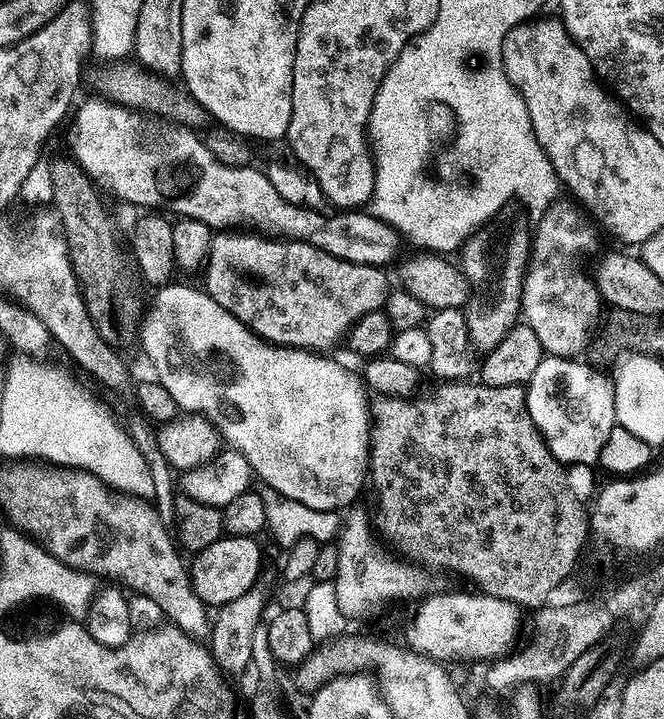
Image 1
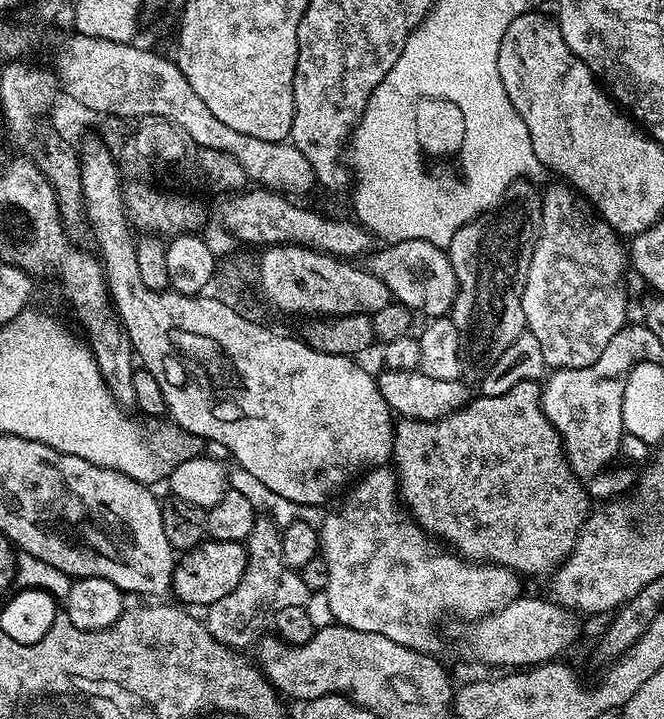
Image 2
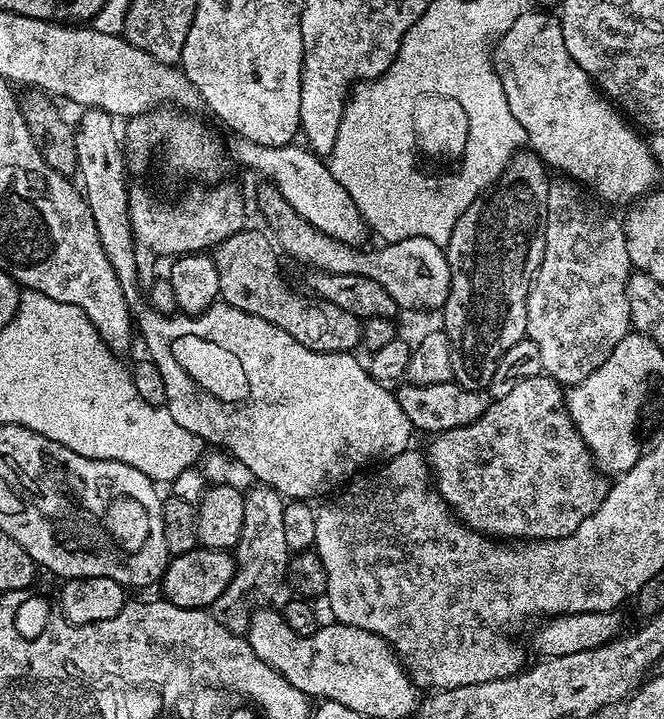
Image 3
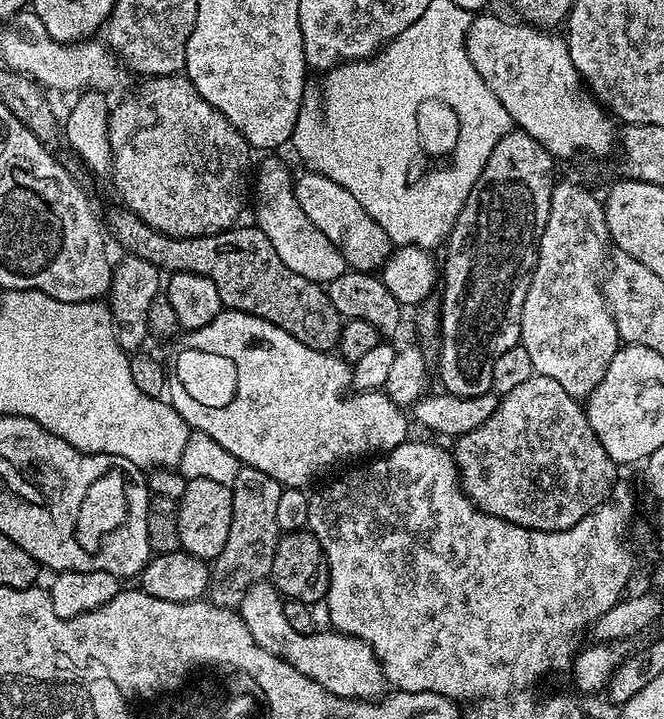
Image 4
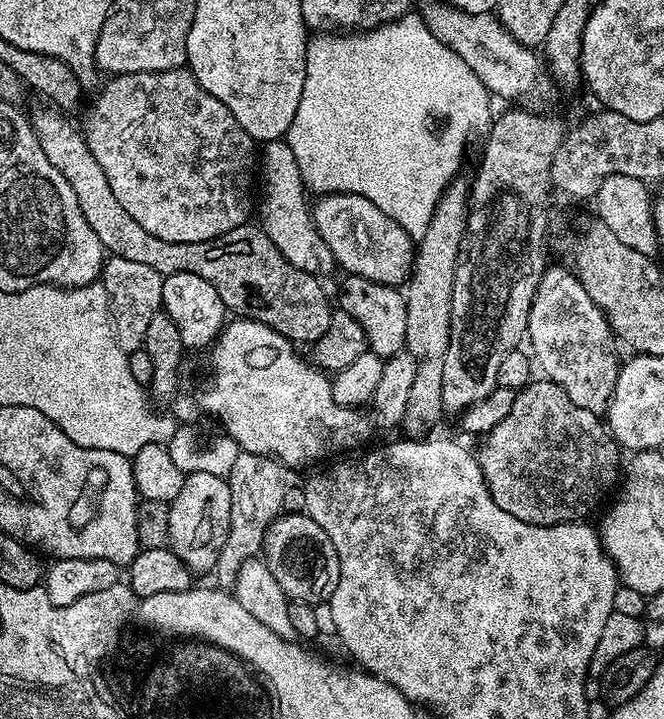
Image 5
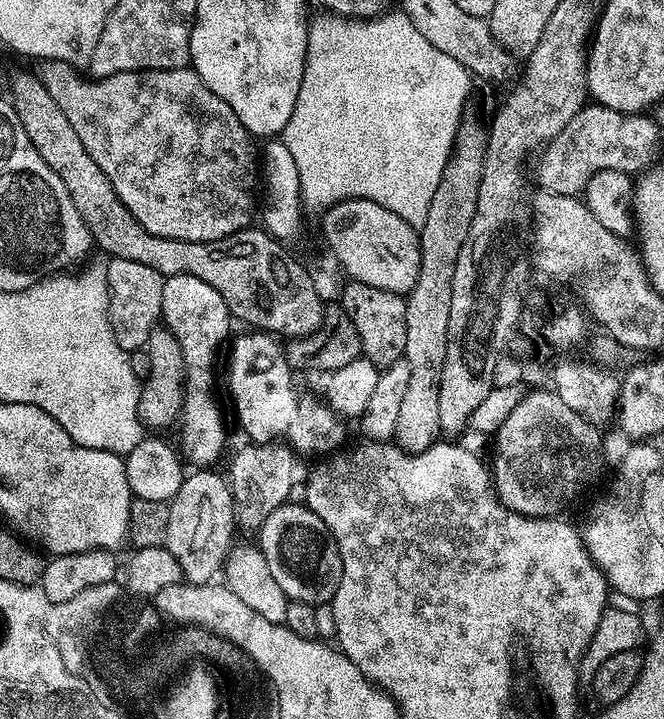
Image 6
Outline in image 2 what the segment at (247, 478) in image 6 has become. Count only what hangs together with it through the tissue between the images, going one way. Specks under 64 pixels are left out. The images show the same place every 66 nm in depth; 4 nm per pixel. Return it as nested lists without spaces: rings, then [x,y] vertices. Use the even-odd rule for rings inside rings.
[[[259,517],[244,542],[247,550],[247,564],[242,580],[230,594],[207,607],[208,614],[205,614],[204,621],[211,636],[228,648],[244,650],[249,643],[249,646],[253,643],[256,636],[256,633],[254,634],[255,620],[258,614],[275,600],[280,590],[282,578],[287,571],[281,533],[281,529],[271,519]]]

